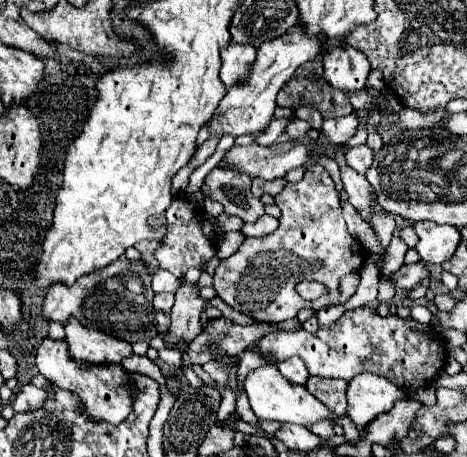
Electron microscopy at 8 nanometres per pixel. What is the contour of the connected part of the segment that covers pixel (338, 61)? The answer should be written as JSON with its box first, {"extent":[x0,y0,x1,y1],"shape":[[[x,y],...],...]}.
{"extent":[323,47,371,91],"shape":[[[331,47],[323,53],[323,75],[331,87],[349,91],[365,89],[365,81],[371,67],[365,55],[355,47]]]}

